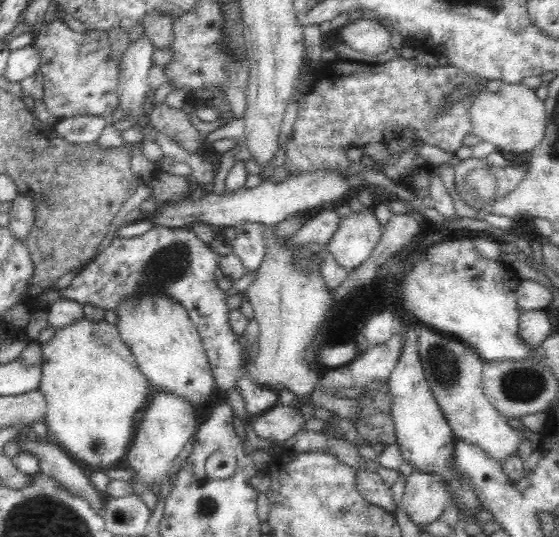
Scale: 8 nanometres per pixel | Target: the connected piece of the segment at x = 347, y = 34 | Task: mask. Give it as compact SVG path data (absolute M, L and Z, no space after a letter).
M356 19L339 27L343 43L368 55L380 55L391 47L391 33L376 19Z

